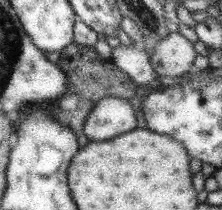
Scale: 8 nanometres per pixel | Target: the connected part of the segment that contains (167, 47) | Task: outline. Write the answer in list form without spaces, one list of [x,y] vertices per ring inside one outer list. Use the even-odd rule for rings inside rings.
[[[167,33],[162,41],[157,42],[148,56],[153,72],[158,76],[181,76],[188,72],[196,53],[193,52],[193,43],[185,40],[181,34]]]

